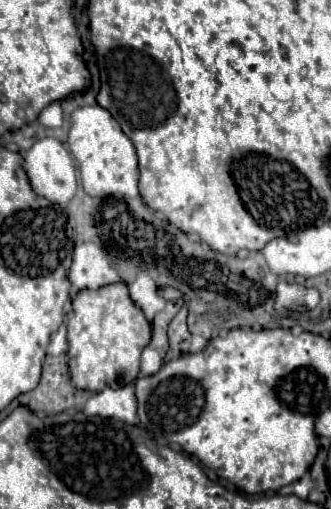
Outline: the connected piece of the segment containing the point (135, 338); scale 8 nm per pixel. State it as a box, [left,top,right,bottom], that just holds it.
[67,282,151,392]

